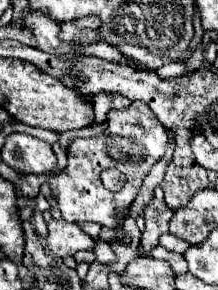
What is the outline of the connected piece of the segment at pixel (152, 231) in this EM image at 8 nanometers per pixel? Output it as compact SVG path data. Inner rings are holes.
M156 197L144 209L145 232L143 232L141 246L143 246L147 256L149 256L151 248L157 246L157 238L168 233L172 216L173 210L164 201L160 201Z

